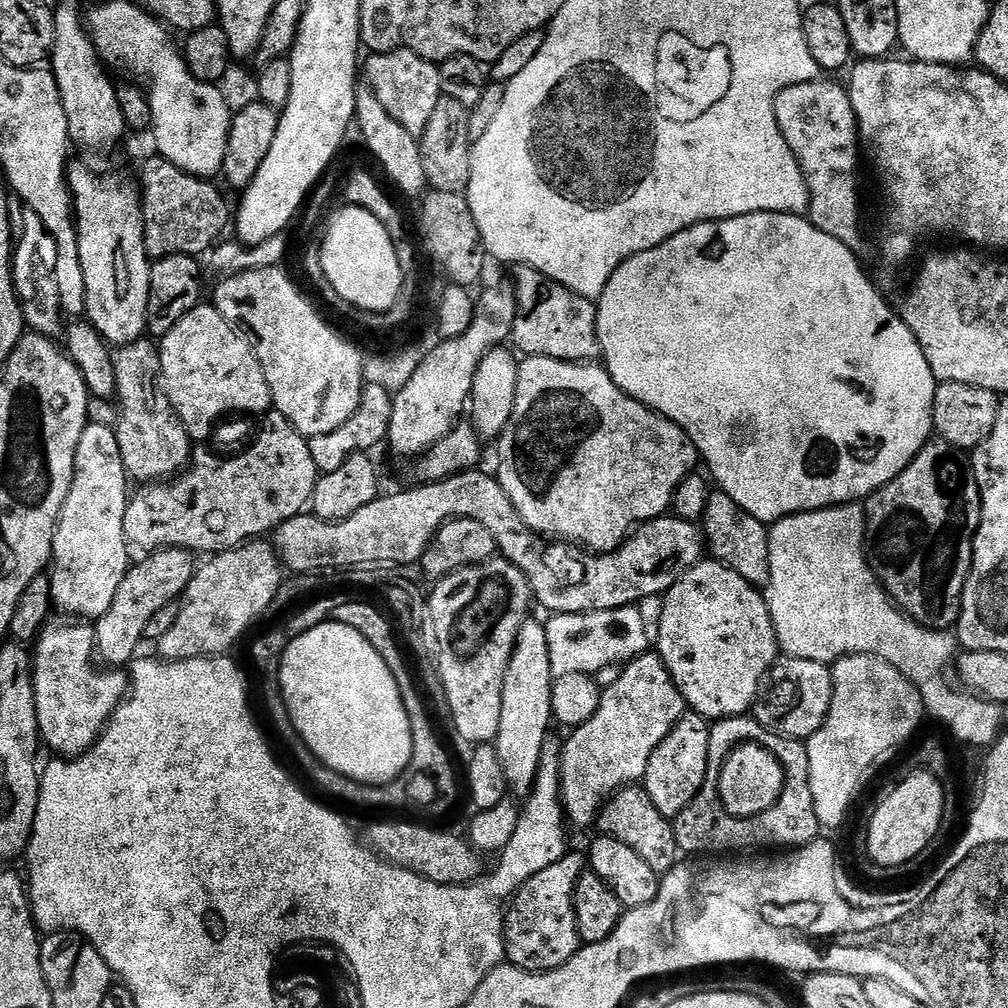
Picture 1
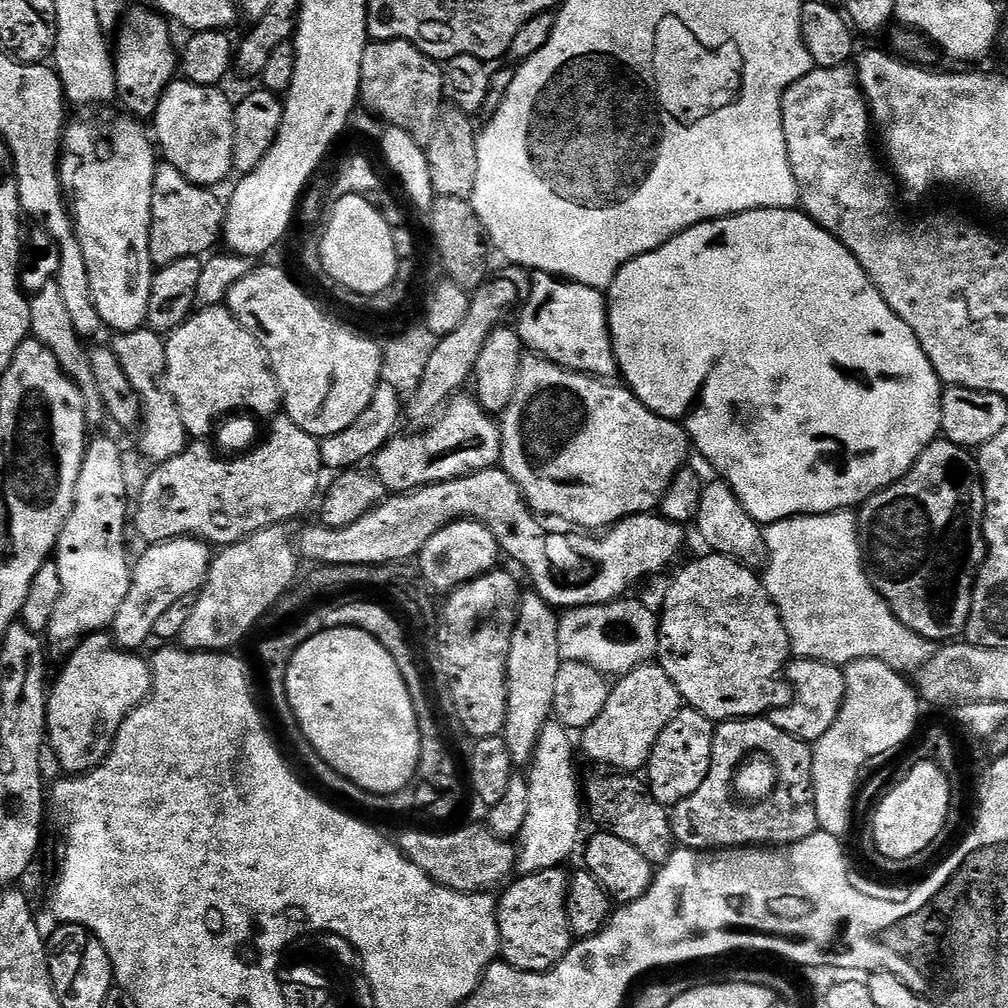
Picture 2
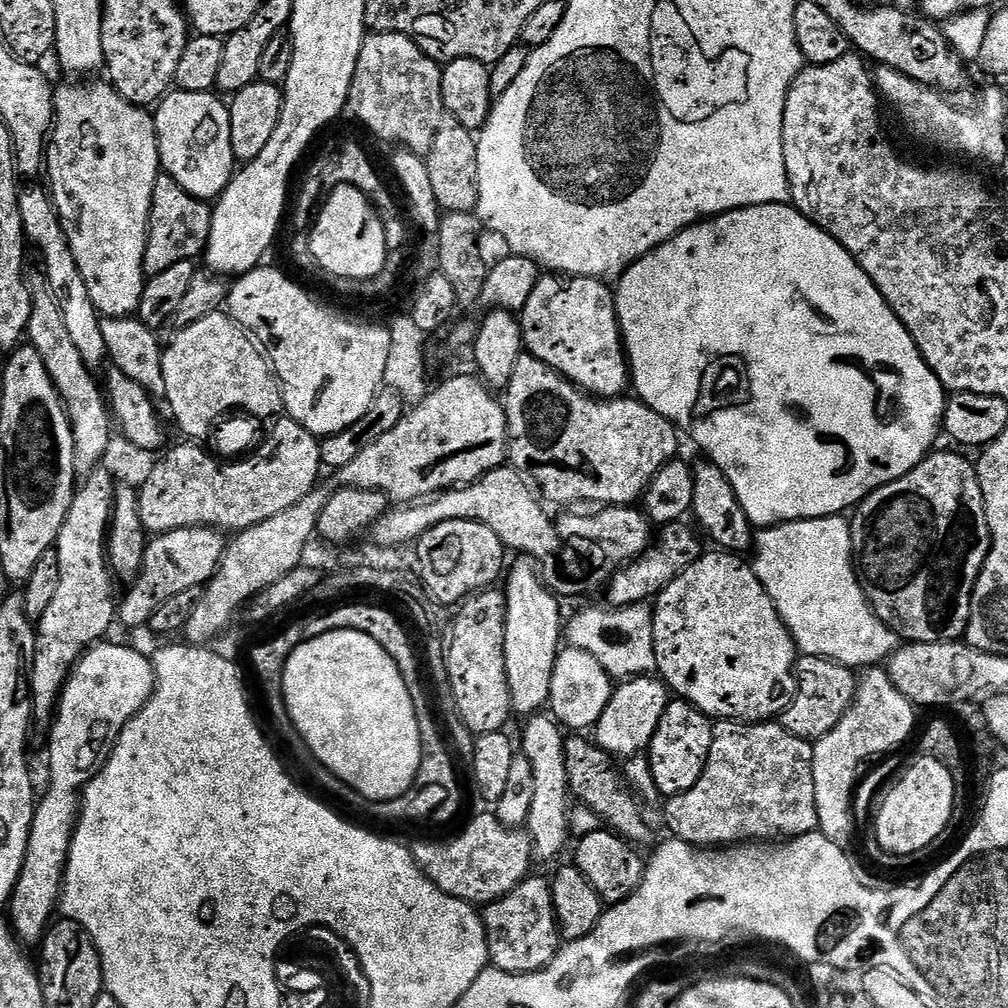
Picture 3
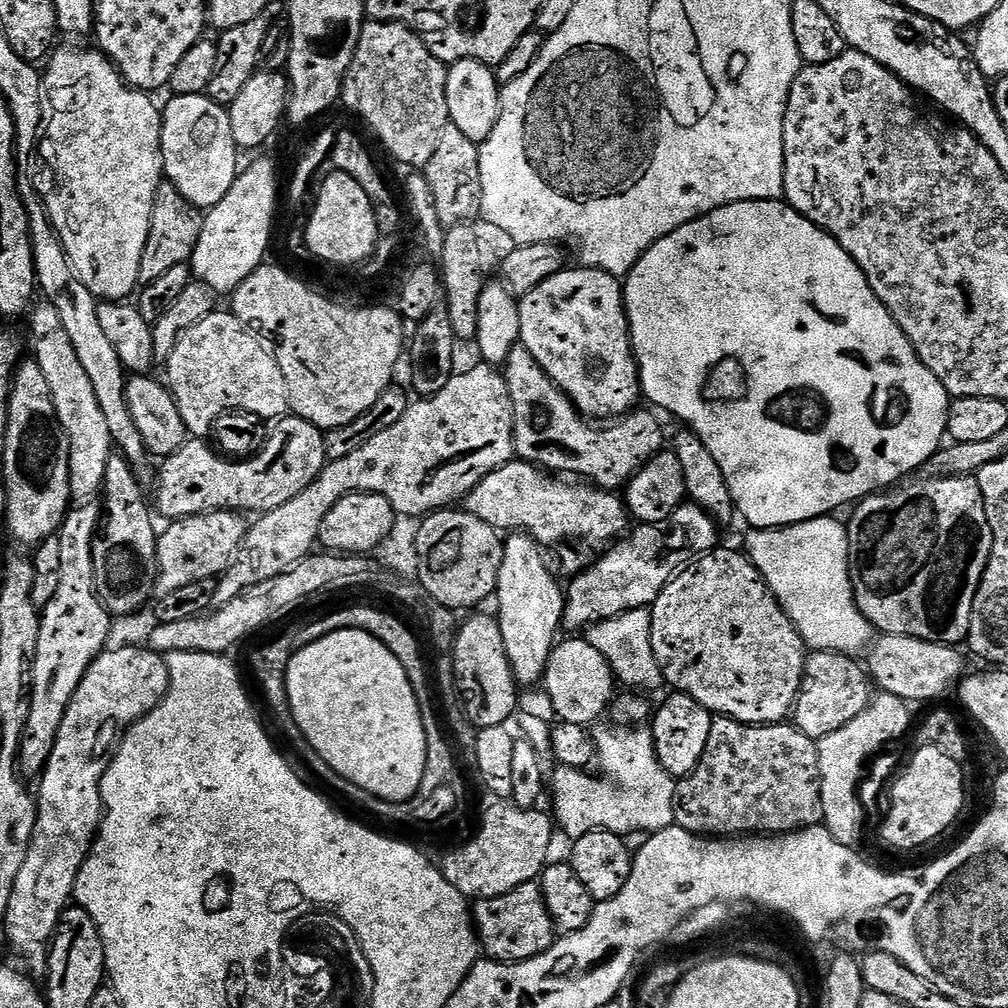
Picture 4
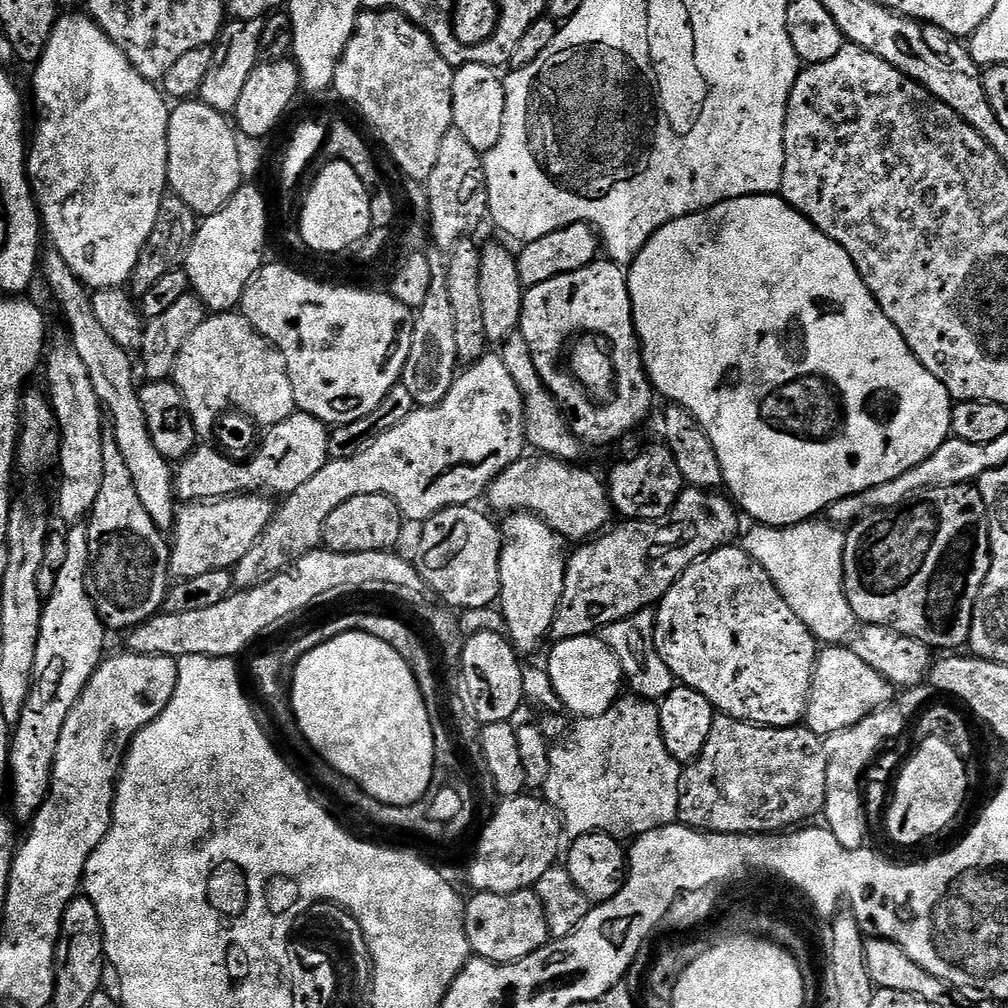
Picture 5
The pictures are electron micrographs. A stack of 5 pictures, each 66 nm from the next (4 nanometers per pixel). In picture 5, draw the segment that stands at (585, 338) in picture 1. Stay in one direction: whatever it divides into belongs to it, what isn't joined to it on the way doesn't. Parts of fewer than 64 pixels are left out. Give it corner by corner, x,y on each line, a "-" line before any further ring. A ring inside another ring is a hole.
600,258
582,270
558,274
527,289
524,292
518,334
528,347
534,370
540,372
541,381
568,421
572,435
581,445
612,444
622,439
627,432
634,431
651,414
654,389
644,369
644,354
632,317
628,278
621,265
-
581,334
599,338
610,349
615,372
614,395
608,401
613,400
601,408
595,408
591,399
583,400
572,376
563,367
560,369
559,356
564,343
569,339
568,344

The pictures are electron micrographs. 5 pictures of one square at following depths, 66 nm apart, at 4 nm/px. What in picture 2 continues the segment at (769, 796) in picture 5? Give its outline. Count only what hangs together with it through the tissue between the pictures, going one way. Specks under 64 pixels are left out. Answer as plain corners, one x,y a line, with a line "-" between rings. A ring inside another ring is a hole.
749,718
747,720
726,720
716,724
714,746
710,754
710,770
706,770
706,778
702,786
690,794
690,798
682,798
682,802
671,805
672,836
681,848
697,850
715,850
718,848
743,848
745,846
783,846
802,842
802,838
810,838
820,827
818,810
814,802
814,786
812,785
813,745
806,740
799,740
786,730
778,730
771,719
-
760,753
771,760
776,768
776,784
773,792
764,800
756,803
741,802
733,793
735,774
739,766
748,757

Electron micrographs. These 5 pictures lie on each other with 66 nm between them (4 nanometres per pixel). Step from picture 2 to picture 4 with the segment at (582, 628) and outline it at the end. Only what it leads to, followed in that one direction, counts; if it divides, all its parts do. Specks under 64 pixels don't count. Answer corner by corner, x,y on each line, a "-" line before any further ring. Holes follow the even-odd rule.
635,608
624,612
621,616
615,616
609,620
603,620
593,624
587,629
586,639
602,658
612,668
613,677
624,684
629,684
629,689
643,690
652,694
655,688
665,687
664,675
654,658
654,646
652,645
652,609
-
645,688
645,689
644,689

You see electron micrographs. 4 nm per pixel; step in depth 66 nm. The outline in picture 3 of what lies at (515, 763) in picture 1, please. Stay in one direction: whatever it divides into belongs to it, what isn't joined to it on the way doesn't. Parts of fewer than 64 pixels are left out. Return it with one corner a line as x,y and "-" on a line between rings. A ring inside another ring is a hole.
531,559
517,560
520,561
513,568
511,565
507,569
508,585
503,585
502,588
506,610
504,653
513,713
517,717
520,715
520,718
528,718
539,713
536,711
542,706
545,707
550,698
550,682
554,678
556,657
562,648
561,601
556,593
551,592
544,584
537,565

